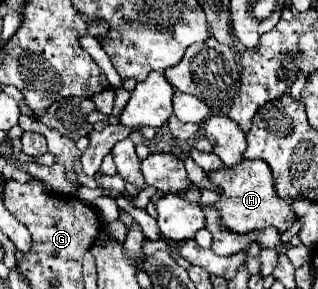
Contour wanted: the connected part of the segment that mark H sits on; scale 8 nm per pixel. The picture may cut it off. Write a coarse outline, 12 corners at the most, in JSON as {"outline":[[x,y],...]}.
{"outline":[[243,159],[209,179],[215,207],[235,233],[297,221],[265,161]]}

